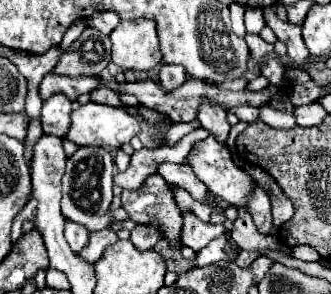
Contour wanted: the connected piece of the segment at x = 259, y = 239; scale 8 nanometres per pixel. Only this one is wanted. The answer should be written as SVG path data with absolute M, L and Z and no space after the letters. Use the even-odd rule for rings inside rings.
M239 210L239 218L235 220L235 230L233 230L233 240L237 240L237 246L241 250L277 250L281 252L281 242L275 236L265 236L257 230L251 214Z

